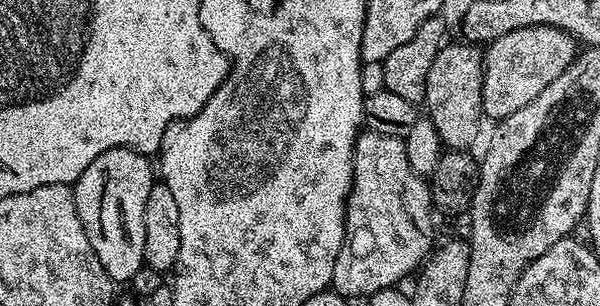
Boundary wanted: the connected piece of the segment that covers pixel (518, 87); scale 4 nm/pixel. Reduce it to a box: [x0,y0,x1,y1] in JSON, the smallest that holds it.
[481,26,579,122]

